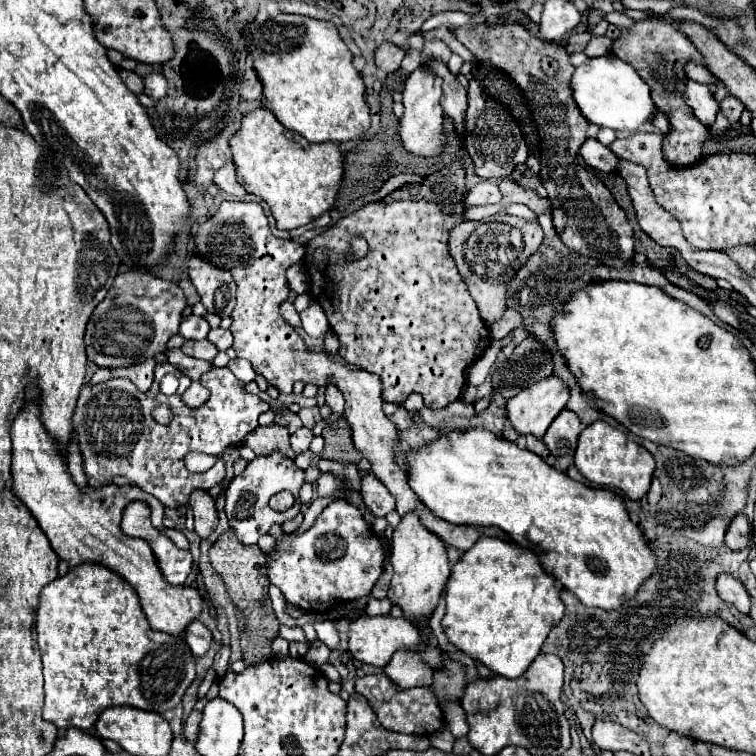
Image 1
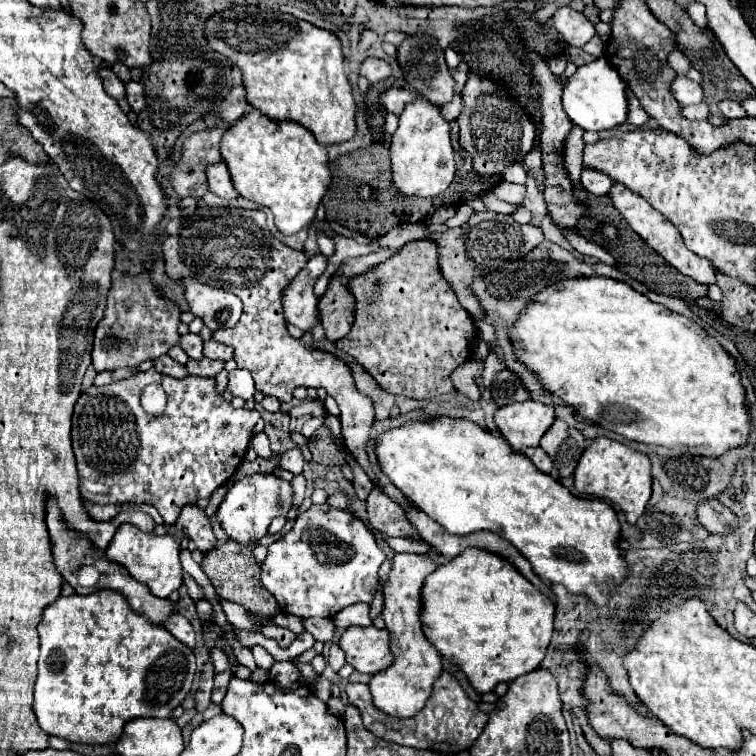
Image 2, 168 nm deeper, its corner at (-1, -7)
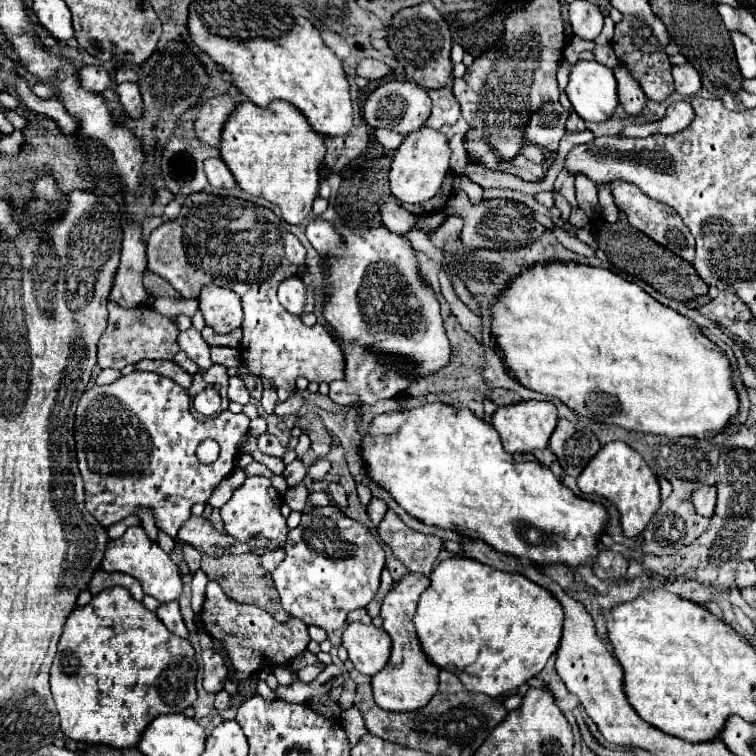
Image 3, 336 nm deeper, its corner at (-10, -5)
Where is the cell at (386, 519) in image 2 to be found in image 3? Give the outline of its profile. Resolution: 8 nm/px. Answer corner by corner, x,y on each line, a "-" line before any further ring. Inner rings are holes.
388,510
378,524
378,536
410,572
422,572
426,576
432,572
432,564
442,550
442,540
438,536
426,536
412,530
394,510

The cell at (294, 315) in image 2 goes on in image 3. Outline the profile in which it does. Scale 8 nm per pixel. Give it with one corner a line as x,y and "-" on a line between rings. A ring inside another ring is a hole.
298,276
286,278
280,282
278,288
278,300
280,304
294,316
300,316
306,306
306,286

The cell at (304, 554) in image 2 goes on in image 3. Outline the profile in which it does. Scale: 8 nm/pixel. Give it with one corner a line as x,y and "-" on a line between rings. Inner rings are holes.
334,504
304,512
302,522
288,532
284,550
286,558
272,572
284,610
326,632
342,628
346,614
364,608
380,586
384,544
362,522
344,516

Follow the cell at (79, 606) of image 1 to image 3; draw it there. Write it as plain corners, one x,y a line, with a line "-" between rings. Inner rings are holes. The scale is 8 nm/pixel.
106,588
94,596
90,604
76,606
70,612
58,642
50,676
50,692
60,714
60,730
66,738
78,742
134,748
144,728
156,716
182,712
194,704
196,672
198,664
194,660
194,648
188,640
172,634
164,622
142,602
134,600
126,588

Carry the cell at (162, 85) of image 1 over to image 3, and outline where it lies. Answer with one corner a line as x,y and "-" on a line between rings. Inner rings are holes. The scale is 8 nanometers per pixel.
124,82
124,84
118,84
116,88
118,96
120,96
120,102
124,106
124,112
130,116
130,118
140,118
142,116
142,94
140,94
140,88
136,82

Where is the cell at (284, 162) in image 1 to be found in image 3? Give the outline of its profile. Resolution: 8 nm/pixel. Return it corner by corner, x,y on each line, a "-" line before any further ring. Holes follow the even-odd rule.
274,100
266,108
242,102
228,120
222,130
220,158
228,164
236,184
248,194
262,196
276,204
288,224
302,224
318,196
320,170
326,156
324,138
310,130
310,124
296,106
282,100

